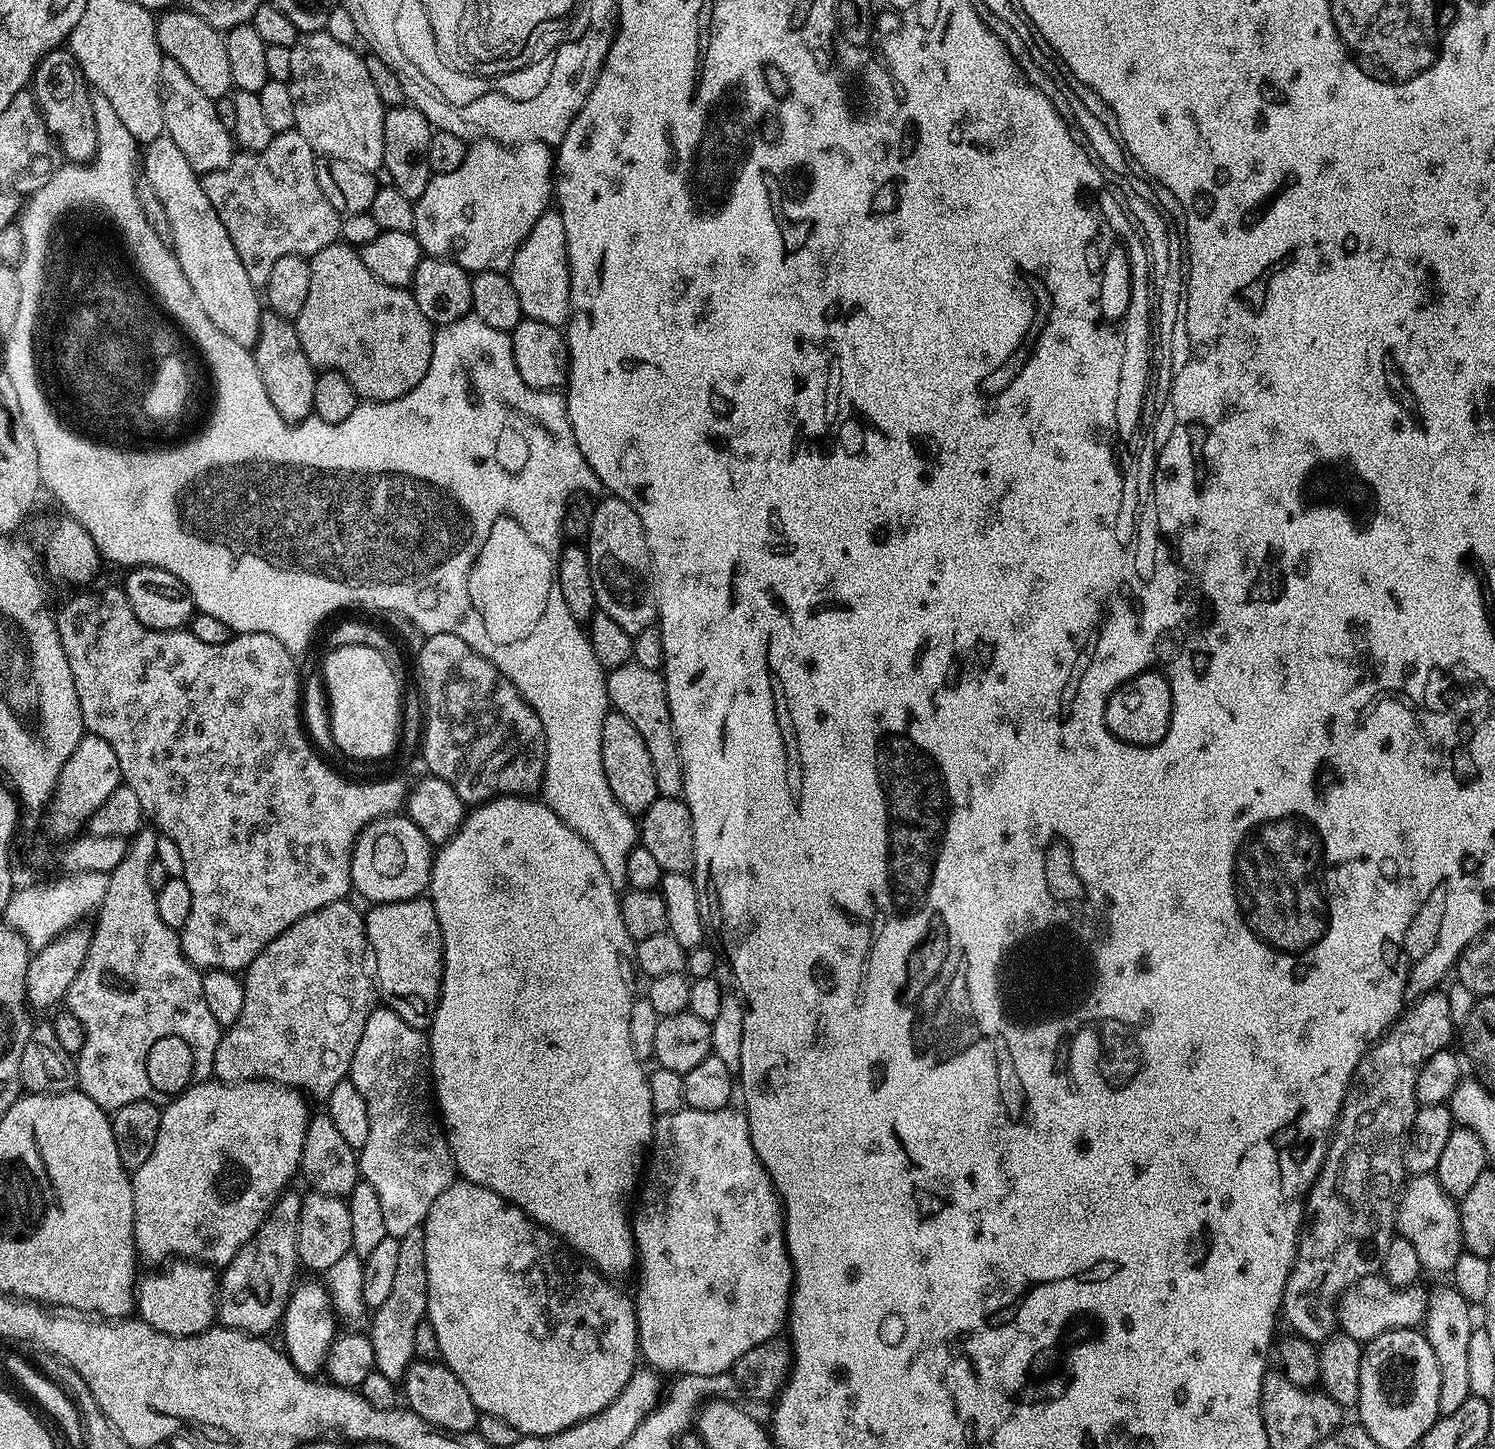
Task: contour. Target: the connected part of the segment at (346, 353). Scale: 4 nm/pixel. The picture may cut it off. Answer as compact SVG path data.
M337 242L318 250L308 260L310 266L310 290L306 294L306 302L302 310L294 318L298 342L302 342L302 350L306 358L310 358L312 367L326 372L337 372L354 386L357 397L364 402L381 400L397 400L422 378L426 378L426 370L430 370L430 358L434 350L436 337L434 326L418 310L418 302L414 302L408 288L386 286L370 270L366 270L366 262L362 262L359 251L353 245Z

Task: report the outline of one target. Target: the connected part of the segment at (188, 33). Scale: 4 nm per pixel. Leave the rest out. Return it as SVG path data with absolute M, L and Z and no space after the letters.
M165 10L159 13L156 22L156 37L160 51L167 59L178 62L182 70L186 70L190 82L194 82L194 86L198 86L202 94L206 94L215 101L229 95L233 87L230 78L230 61L226 59L223 35L217 29L211 28L198 14L187 10L174 11Z

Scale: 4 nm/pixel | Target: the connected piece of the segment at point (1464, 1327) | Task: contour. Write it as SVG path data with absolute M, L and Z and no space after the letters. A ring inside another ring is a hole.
M1456 1288L1431 1289L1428 1298L1428 1309L1424 1315L1422 1331L1430 1342L1430 1350L1434 1350L1434 1359L1438 1362L1440 1385L1438 1386L1438 1410L1441 1416L1454 1414L1462 1402L1472 1395L1468 1370L1467 1348L1470 1346L1470 1334L1474 1327L1473 1309L1466 1298Z

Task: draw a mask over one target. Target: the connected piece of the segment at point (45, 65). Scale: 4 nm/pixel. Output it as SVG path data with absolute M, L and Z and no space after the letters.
M52 49L39 61L33 72L32 93L43 114L44 124L63 154L73 164L94 160L97 152L97 122L88 82L73 64L69 49Z

